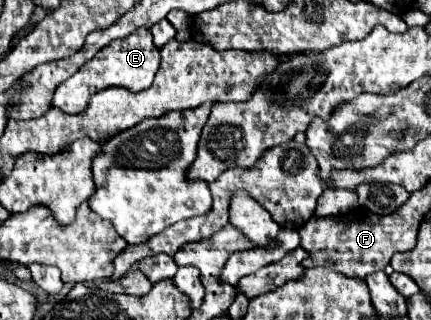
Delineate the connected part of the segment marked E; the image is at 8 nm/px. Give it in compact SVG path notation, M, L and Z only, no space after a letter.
M138 29L132 35L124 37L122 41L112 41L110 45L106 45L106 49L96 53L94 61L88 61L86 65L82 65L78 73L74 73L74 77L58 85L52 99L52 107L62 109L64 113L82 113L82 109L86 109L94 93L112 85L124 87L128 91L142 91L152 83L158 65L160 65L160 53L158 47L152 43L150 29Z

